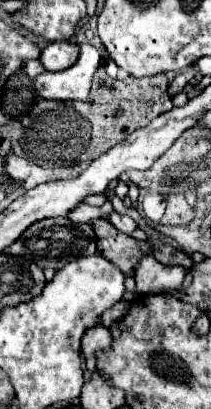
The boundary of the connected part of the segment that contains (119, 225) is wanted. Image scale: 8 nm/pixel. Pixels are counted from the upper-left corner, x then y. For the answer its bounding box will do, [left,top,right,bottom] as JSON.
[109,211,137,235]

